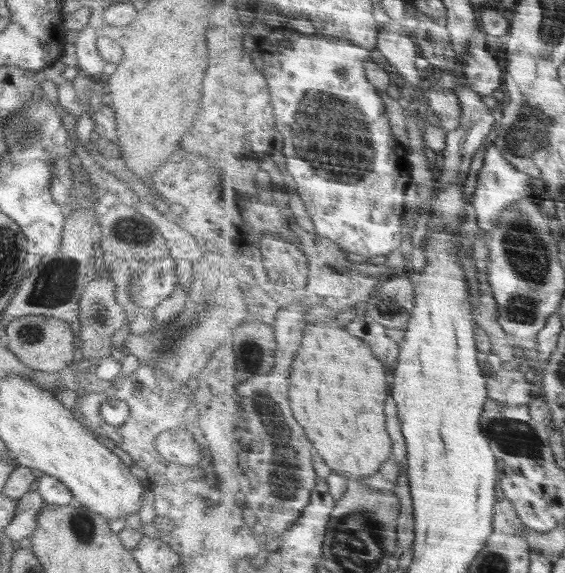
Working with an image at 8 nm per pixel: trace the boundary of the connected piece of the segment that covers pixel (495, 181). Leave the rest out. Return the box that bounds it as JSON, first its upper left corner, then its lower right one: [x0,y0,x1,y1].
[472,144,545,232]

